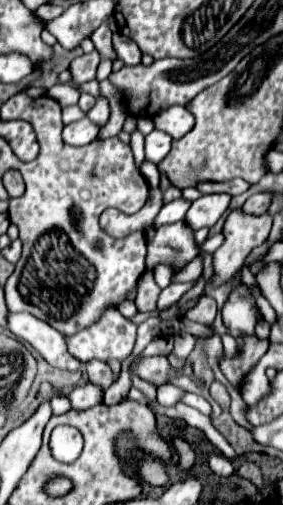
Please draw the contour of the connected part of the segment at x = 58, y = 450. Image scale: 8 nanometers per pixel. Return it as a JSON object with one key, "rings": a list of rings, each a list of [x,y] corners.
{"rings":[[[57,426],[51,434],[51,452],[61,462],[73,463],[81,454],[81,446],[81,434],[71,426]]]}

